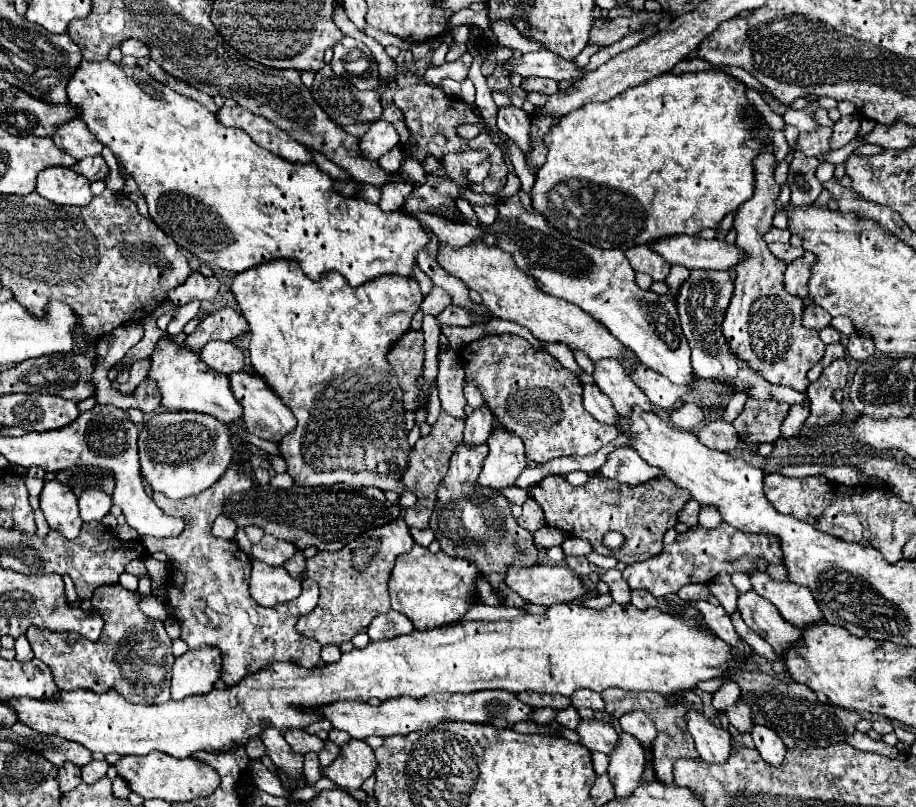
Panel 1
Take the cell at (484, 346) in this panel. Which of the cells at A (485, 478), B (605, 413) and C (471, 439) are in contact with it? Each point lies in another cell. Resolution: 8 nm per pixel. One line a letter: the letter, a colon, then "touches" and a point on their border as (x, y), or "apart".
A: touches (518, 436)
B: touches (591, 413)
C: touches (490, 410)

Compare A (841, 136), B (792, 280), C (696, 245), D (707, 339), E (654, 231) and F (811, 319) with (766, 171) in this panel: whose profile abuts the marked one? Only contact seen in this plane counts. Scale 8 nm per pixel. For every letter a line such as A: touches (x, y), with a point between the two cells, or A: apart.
A: apart
B: touches (785, 288)
C: touches (740, 252)
D: touches (745, 359)
E: touches (754, 174)
F: touches (803, 325)

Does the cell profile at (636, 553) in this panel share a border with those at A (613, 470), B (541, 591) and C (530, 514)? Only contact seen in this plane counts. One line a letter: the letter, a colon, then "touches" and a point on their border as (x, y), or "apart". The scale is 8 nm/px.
A: touches (626, 484)
B: apart
C: touches (540, 508)

